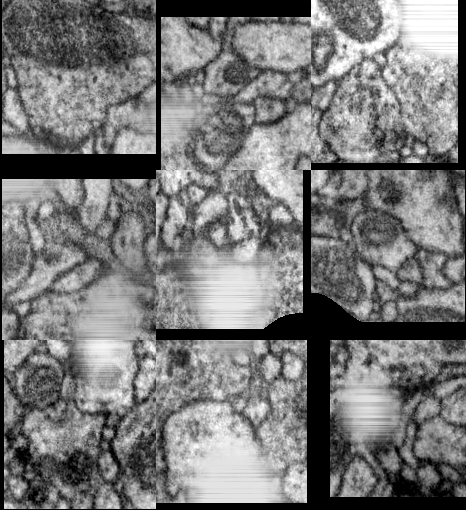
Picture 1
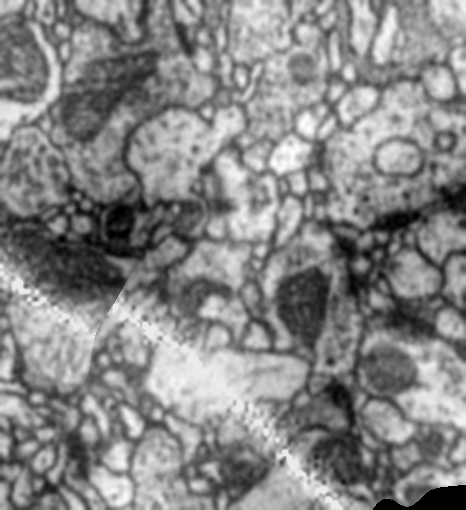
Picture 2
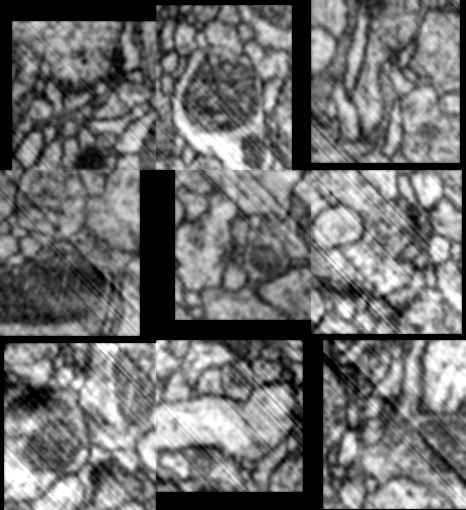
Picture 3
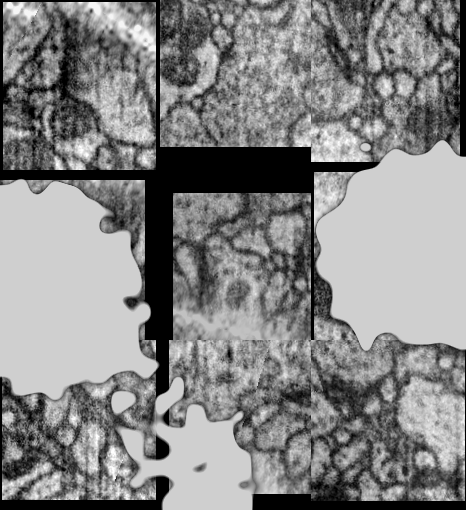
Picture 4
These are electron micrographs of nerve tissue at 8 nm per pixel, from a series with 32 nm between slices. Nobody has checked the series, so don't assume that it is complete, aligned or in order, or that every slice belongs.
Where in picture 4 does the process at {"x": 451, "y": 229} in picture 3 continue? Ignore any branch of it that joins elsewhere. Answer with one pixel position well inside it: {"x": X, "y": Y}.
{"x": 287, "y": 231}

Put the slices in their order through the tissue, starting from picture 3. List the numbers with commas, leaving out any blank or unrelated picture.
3, 2, 1, 4

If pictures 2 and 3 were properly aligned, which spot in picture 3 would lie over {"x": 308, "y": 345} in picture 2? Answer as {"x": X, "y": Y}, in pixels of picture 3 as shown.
{"x": 133, "y": 418}

